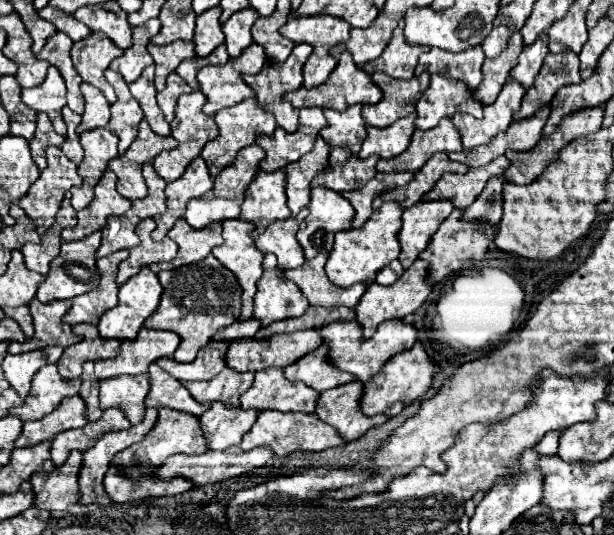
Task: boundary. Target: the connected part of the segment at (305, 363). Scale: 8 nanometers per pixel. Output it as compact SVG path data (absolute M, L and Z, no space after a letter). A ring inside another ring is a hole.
M322 346L302 356L300 360L296 360L296 364L290 364L288 368L284 368L286 378L292 382L302 380L318 392L324 392L354 380L354 376L348 376L346 372L336 372L336 368L332 368L332 364L324 360L324 356L328 356L328 348L322 348Z

